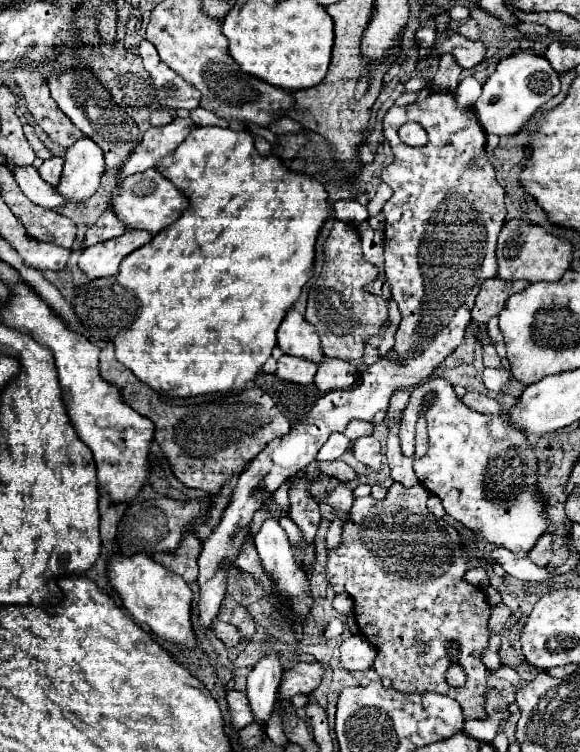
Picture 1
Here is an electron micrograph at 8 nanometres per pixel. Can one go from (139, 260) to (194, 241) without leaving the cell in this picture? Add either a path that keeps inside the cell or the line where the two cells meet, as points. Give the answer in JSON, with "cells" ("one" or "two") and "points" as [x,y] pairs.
{"cells":"one","points":[[170,257],[184,244]]}

